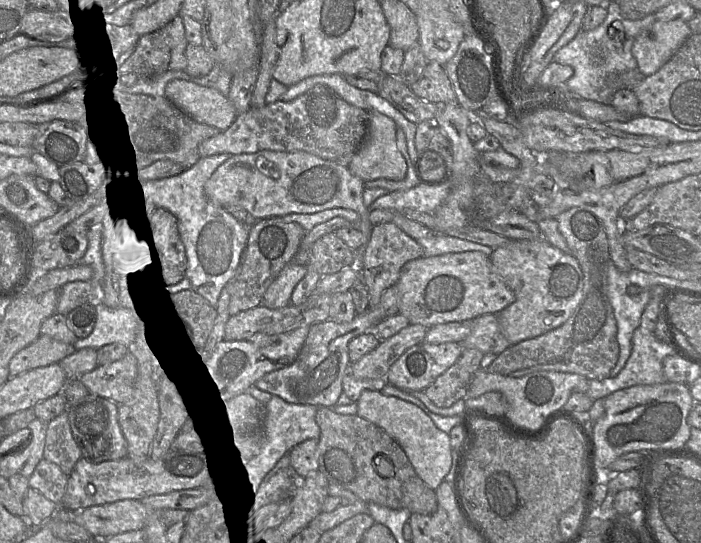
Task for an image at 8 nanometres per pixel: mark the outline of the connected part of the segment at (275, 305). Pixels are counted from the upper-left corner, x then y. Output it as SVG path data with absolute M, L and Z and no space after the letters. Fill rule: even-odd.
M288 263L265 291L261 304L270 309L278 309L290 303L297 283L305 276L307 265Z

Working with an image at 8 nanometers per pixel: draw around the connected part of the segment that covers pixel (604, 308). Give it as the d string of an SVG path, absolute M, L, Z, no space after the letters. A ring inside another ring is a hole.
M582 204L564 210L555 219L559 224L559 230L567 238L569 253L578 260L581 267L585 280L584 298L565 323L538 337L511 345L487 366L487 371L521 377L532 371L553 370L580 374L589 380L604 379L610 376L619 356L617 324L608 297L607 287L607 270L611 261L608 235L605 227L606 211L600 208L593 208L588 204Z

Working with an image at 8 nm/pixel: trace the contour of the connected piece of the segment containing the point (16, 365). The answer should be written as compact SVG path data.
M41 334L33 343L12 357L9 363L10 377L15 377L35 368L59 363L75 351L73 345Z

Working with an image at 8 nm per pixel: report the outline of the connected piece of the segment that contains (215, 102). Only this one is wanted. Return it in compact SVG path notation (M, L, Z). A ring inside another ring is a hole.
M175 79L167 83L165 97L195 121L227 130L237 112L226 95L213 88Z

